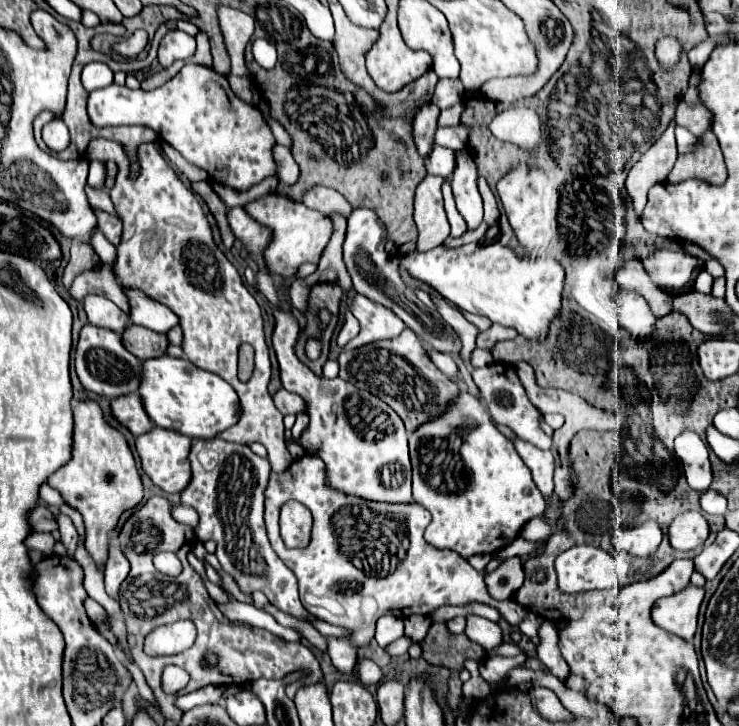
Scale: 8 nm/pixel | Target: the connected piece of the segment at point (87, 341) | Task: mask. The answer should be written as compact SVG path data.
M85 325L79 333L79 343L75 349L75 373L87 391L93 391L107 399L115 399L119 395L137 391L141 379L141 359L125 351L125 347L121 345L121 335L117 335L115 331Z

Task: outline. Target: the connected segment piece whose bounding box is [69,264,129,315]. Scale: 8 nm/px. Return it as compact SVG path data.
M101 264L93 267L91 271L81 273L73 285L69 287L71 297L75 297L77 301L81 301L85 295L95 293L101 297L111 299L123 313L129 315L129 297L125 295L125 291L121 289L119 281L112 270L107 264Z

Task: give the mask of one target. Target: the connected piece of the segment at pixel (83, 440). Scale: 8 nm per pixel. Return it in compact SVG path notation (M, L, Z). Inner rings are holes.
M81 401L73 409L73 449L71 459L61 469L57 469L47 483L57 489L63 501L77 509L85 521L85 547L99 567L103 567L107 557L107 533L117 525L123 511L135 507L143 499L143 483L135 467L133 453L117 429L105 423L103 413L95 401Z

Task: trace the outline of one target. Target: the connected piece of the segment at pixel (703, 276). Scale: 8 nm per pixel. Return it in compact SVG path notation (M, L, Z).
M703 269L695 279L695 289L701 293L711 293L711 285L713 285L713 277Z

